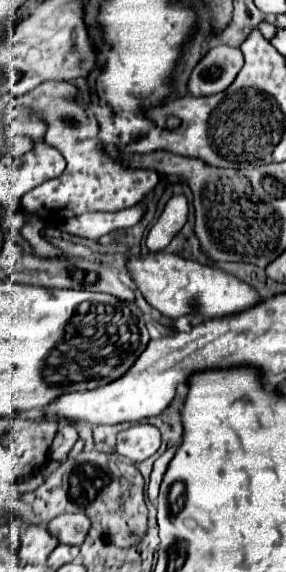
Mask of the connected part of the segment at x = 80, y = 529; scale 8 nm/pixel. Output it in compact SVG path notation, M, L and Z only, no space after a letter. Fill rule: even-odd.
M63 514L53 518L47 524L47 530L51 536L59 540L59 544L71 544L71 546L81 546L91 522L85 518L85 514Z

